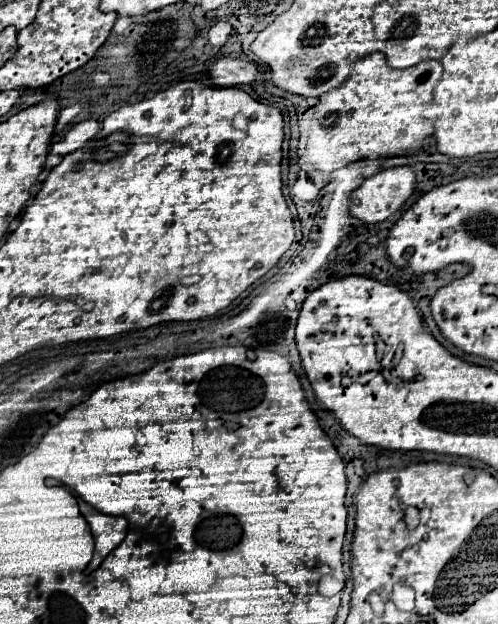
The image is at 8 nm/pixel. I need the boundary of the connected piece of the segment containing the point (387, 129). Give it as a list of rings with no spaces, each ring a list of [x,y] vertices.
[[[371,53],[353,63],[351,75],[343,85],[323,93],[313,107],[309,107],[301,117],[301,139],[299,139],[299,161],[313,163],[323,171],[335,171],[347,163],[359,159],[377,159],[395,155],[401,149],[411,149],[419,145],[425,137],[433,133],[433,121],[423,117],[427,103],[433,97],[433,89],[441,77],[441,63],[435,59],[421,61],[415,67],[391,69],[383,53]]]

